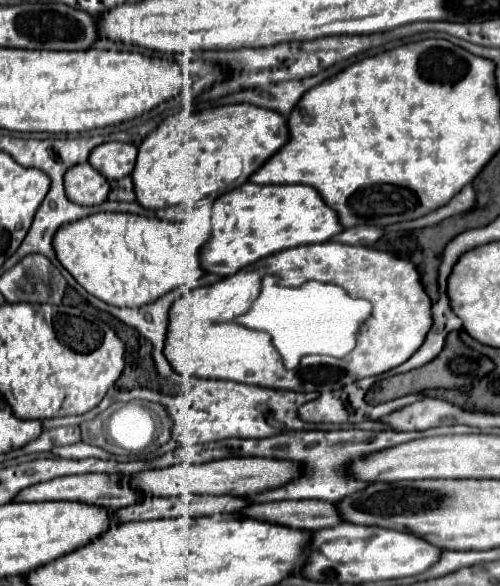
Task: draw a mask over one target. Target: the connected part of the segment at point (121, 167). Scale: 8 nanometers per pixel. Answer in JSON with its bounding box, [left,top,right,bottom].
[88,141,138,179]

